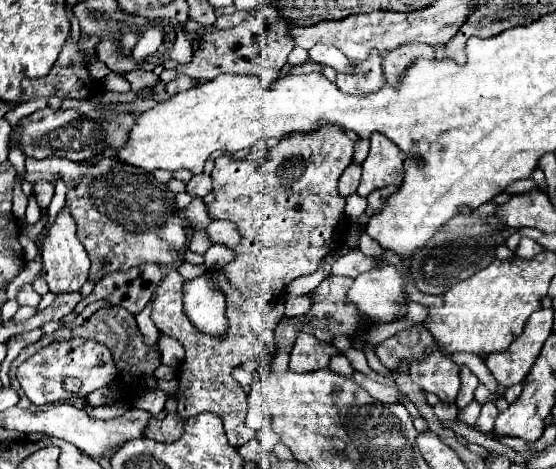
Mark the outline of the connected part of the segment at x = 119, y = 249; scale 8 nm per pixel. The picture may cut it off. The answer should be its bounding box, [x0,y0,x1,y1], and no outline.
[26,158,186,282]

